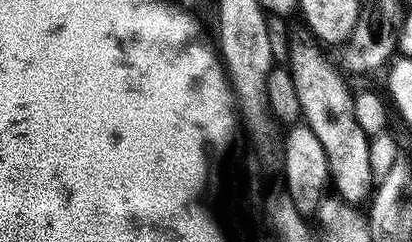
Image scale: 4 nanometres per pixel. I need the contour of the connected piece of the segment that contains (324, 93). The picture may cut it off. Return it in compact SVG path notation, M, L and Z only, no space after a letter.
M299 41L291 49L291 62L289 68L293 75L293 84L297 86L297 99L301 99L301 117L313 135L317 135L317 140L321 142L321 147L325 147L327 156L327 172L330 184L335 185L334 192L350 205L362 206L362 201L366 202L372 196L377 185L377 178L373 167L369 165L369 143L371 138L363 130L361 123L357 123L357 115L353 115L353 103L355 98L352 90L347 90L347 85L343 82L344 74L313 45L307 41Z

